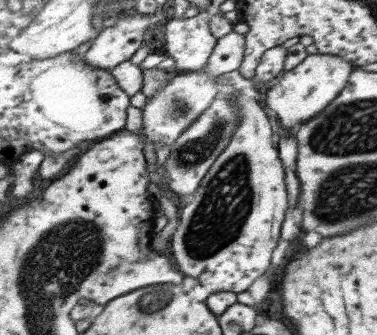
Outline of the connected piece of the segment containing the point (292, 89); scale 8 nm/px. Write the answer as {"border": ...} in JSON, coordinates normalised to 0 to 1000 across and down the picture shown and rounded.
{"border":[[[814,164],[785,200],[756,212],[721,260],[698,272],[692,307],[732,337],[737,373],[769,391],[844,343],[915,260],[939,203],[936,191],[891,164]]]}

